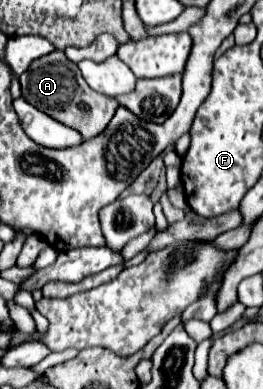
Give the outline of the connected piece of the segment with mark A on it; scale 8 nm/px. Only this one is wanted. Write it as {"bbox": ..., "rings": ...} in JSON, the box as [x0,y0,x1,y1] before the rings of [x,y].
{"bbox":[19,50,119,140],"rings":[[[55,50],[47,56],[35,60],[29,68],[31,70],[27,70],[25,74],[19,76],[19,82],[21,82],[21,94],[31,106],[49,114],[57,122],[79,130],[85,140],[99,136],[109,126],[109,122],[115,116],[115,110],[119,106],[117,100],[91,90],[89,84],[85,84],[79,66],[75,62],[71,62],[65,56],[65,52]]]}

